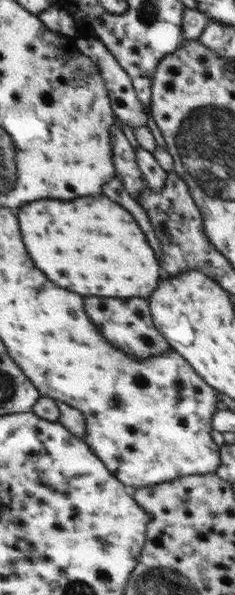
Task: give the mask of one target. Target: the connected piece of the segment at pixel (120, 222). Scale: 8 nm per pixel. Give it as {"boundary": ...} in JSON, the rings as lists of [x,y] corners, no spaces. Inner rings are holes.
{"boundary":[[[78,197],[78,201],[32,201],[30,205],[24,205],[18,213],[18,217],[22,217],[22,233],[26,233],[26,249],[30,249],[30,257],[34,257],[34,263],[38,265],[38,269],[42,269],[42,273],[46,273],[46,277],[50,277],[50,281],[54,281],[56,285],[62,285],[64,289],[72,289],[74,293],[82,293],[82,295],[98,295],[98,297],[148,297],[158,287],[158,279],[160,279],[160,265],[156,261],[156,255],[152,251],[152,247],[146,241],[146,235],[142,233],[142,229],[138,227],[138,223],[134,221],[134,217],[118,203],[114,203],[108,197]]]}

